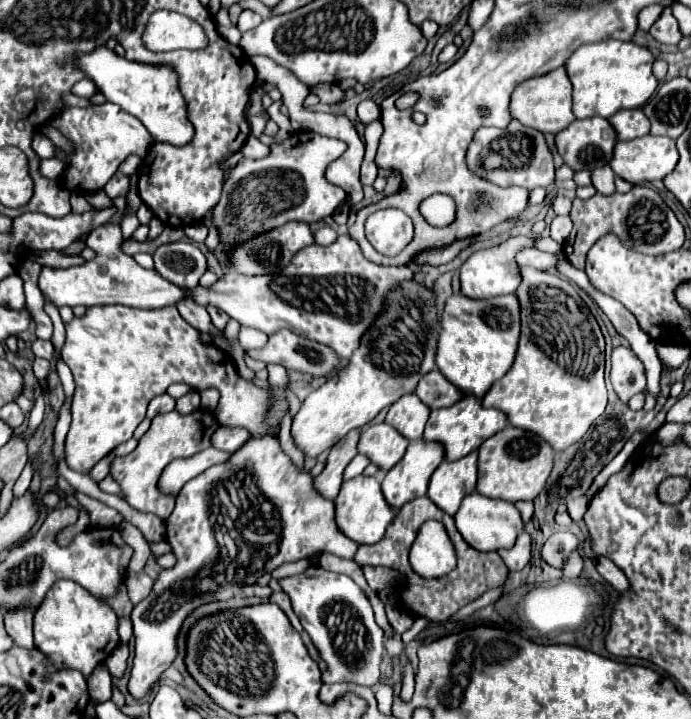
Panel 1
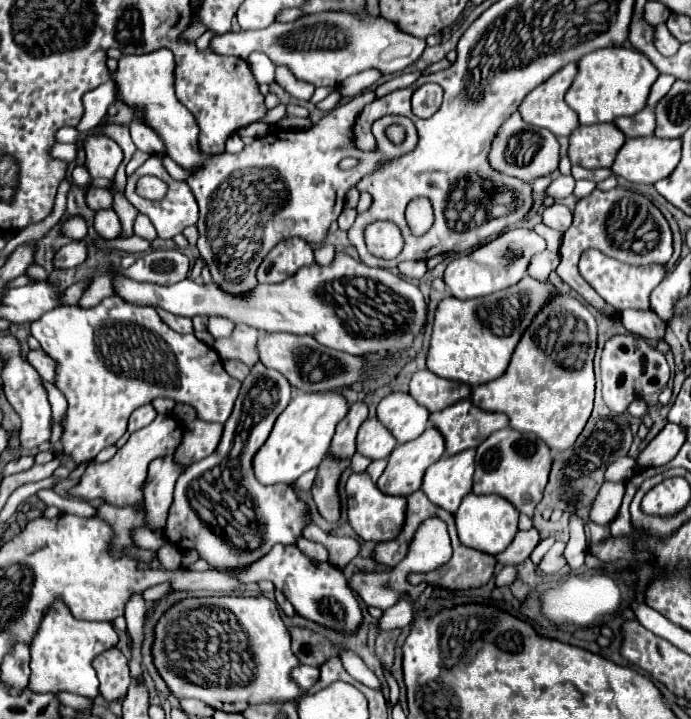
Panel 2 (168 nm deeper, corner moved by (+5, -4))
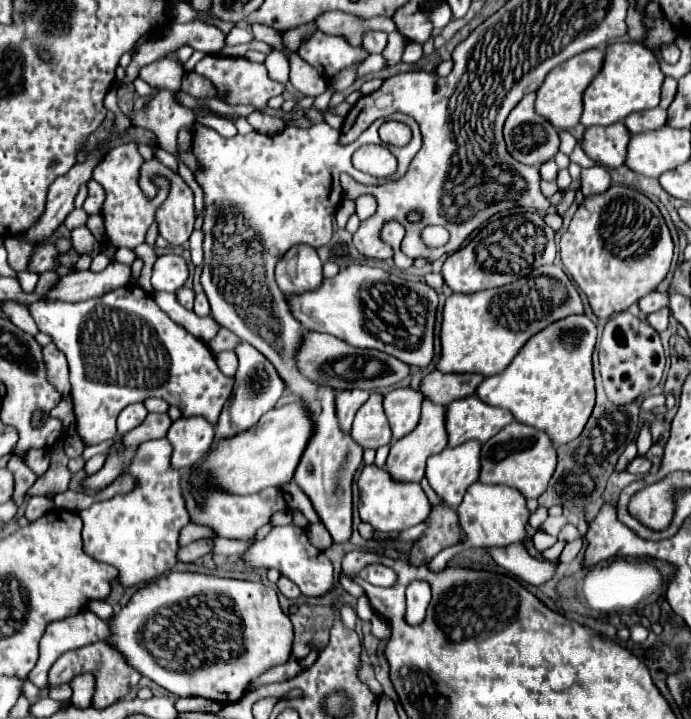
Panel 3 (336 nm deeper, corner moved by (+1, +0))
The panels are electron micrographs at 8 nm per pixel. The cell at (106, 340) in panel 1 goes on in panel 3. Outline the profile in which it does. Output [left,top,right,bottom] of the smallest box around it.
[30,284,234,446]

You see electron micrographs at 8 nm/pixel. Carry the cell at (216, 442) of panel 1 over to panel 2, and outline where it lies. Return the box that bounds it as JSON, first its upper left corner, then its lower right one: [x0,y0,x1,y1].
[174,420,224,466]

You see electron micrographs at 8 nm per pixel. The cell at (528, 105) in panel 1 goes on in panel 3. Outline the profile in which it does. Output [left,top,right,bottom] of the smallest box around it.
[536,48,604,130]

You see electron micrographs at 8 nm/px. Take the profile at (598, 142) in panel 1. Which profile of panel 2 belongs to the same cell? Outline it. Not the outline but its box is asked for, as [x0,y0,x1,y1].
[568,124,626,168]

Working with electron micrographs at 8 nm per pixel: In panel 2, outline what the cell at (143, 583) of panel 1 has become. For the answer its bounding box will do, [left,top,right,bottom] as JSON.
[144,584,170,602]

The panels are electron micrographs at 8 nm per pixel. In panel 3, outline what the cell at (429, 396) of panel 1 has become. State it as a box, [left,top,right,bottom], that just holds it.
[420,370,482,406]

